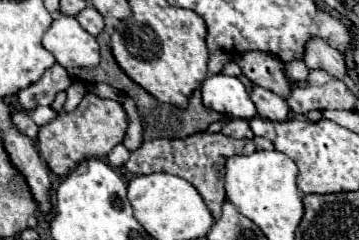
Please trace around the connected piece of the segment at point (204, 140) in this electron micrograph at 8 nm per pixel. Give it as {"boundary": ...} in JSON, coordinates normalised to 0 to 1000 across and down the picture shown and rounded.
{"boundary":[[[543,554],[515,579],[432,579],[404,588],[393,621],[370,629],[348,704],[370,729],[421,729],[421,721],[476,721],[521,746],[565,821],[599,913],[616,904],[616,863],[627,846],[627,679],[655,646],[699,646],[716,629],[705,579],[638,579],[616,554]]]}

